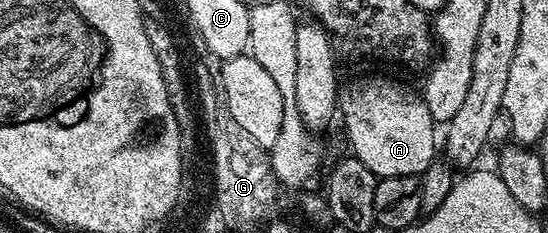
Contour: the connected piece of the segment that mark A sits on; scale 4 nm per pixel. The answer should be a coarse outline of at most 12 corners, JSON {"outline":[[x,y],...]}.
{"outline":[[393,80],[339,92],[352,155],[420,176],[439,148],[424,95]]}

